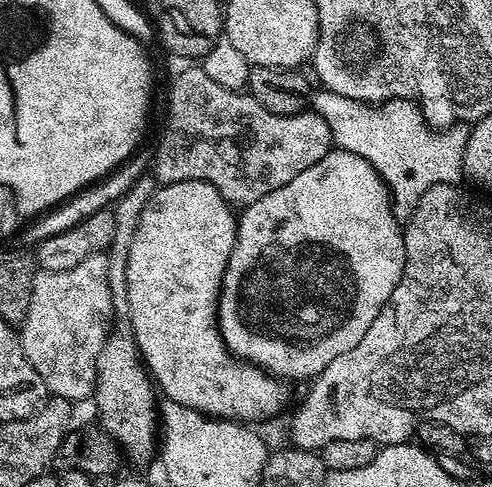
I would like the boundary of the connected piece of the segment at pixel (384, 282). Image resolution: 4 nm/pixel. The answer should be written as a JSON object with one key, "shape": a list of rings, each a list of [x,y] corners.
{"shape":[[[334,148],[316,166],[308,166],[288,182],[288,186],[280,186],[280,190],[272,190],[272,194],[264,194],[256,202],[245,205],[237,217],[238,229],[236,230],[236,242],[232,246],[232,254],[228,258],[228,266],[224,270],[222,289],[218,295],[218,332],[226,349],[239,360],[245,360],[248,364],[257,364],[266,369],[271,376],[277,376],[279,380],[295,382],[294,380],[313,381],[320,375],[328,362],[340,358],[352,350],[368,334],[368,326],[376,322],[376,314],[380,314],[382,307],[392,298],[392,290],[402,277],[406,255],[404,254],[404,238],[402,237],[403,225],[394,216],[394,207],[390,205],[390,192],[386,184],[380,178],[380,174],[360,154],[352,154],[343,148]]]}

